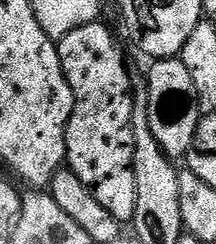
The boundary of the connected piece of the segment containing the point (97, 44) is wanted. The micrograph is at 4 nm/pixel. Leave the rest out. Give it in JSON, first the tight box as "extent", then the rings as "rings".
{"extent":[59,21,138,225],"rings":[[[97,21],[74,29],[65,39],[59,40],[60,64],[66,81],[76,98],[72,116],[66,129],[67,170],[73,171],[94,193],[98,205],[111,213],[121,225],[131,224],[134,209],[138,209],[138,185],[134,185],[134,129],[132,128],[132,79],[128,76],[128,63],[124,60],[124,51],[116,40],[116,35],[104,24]]]}

